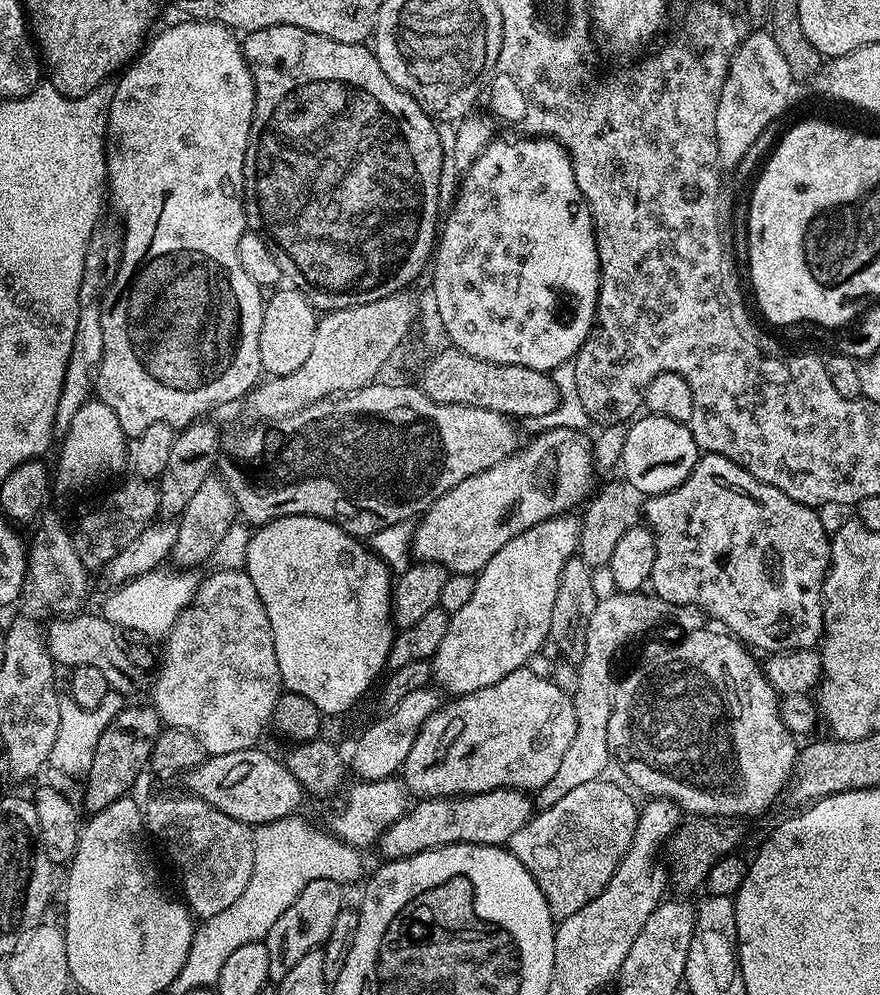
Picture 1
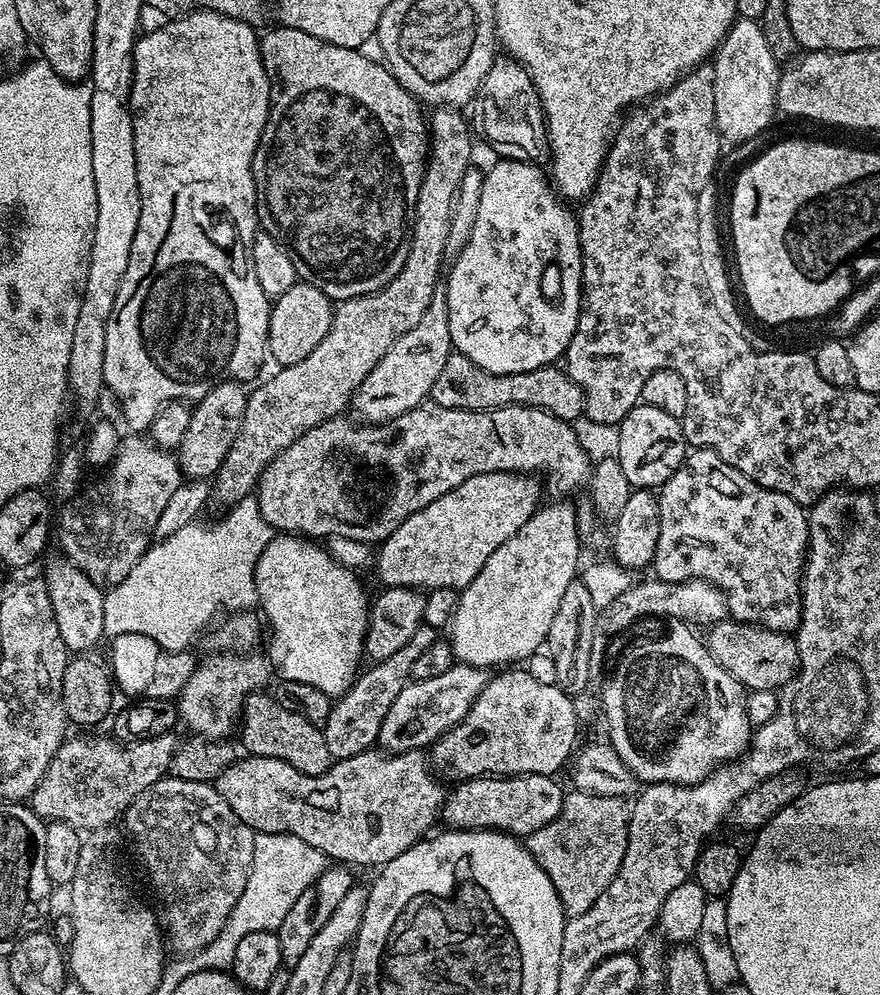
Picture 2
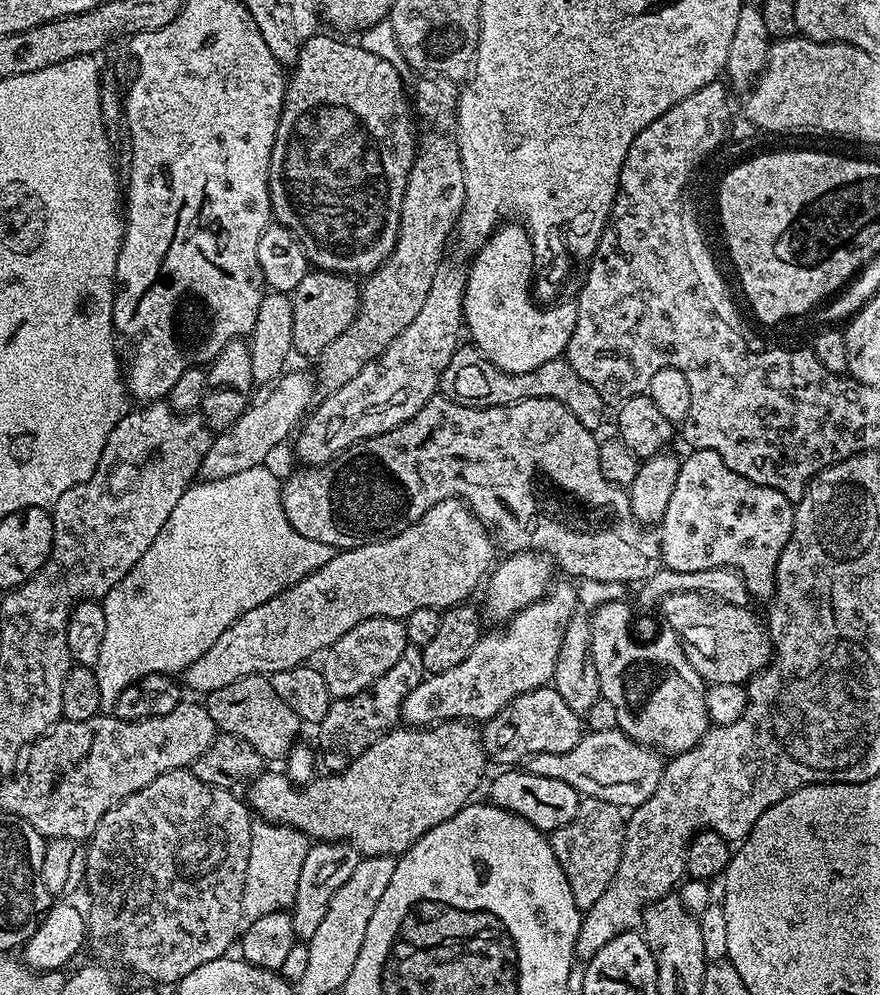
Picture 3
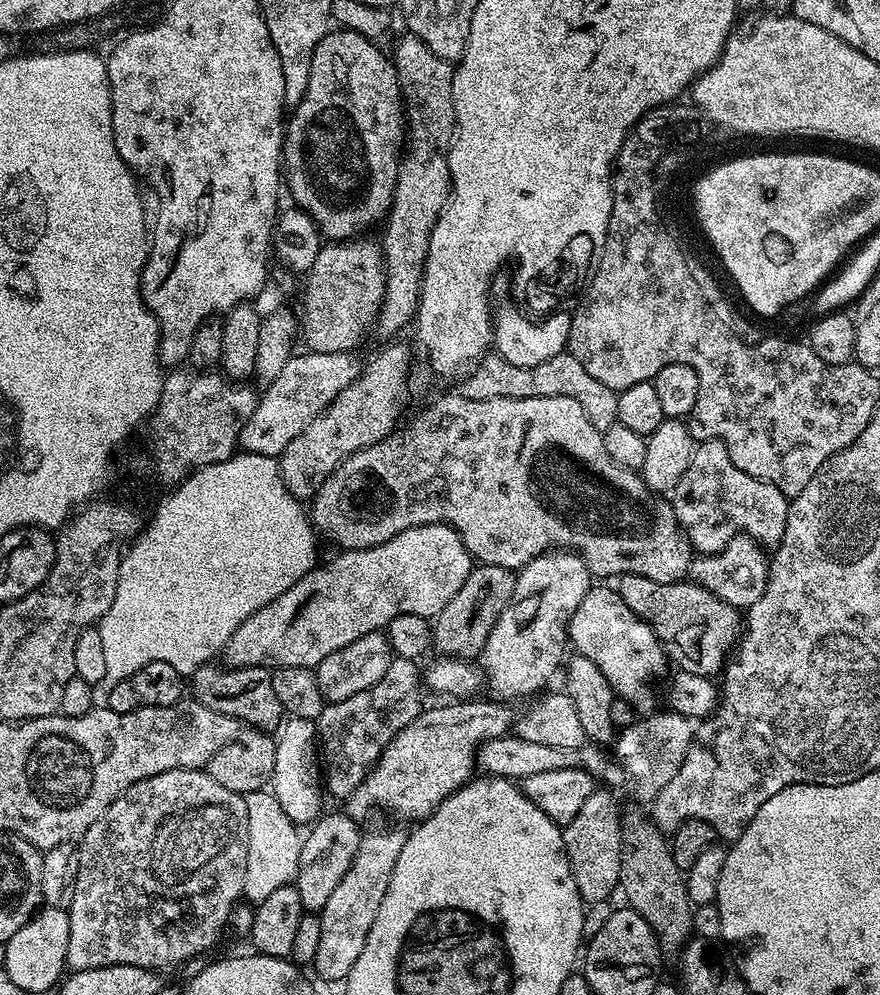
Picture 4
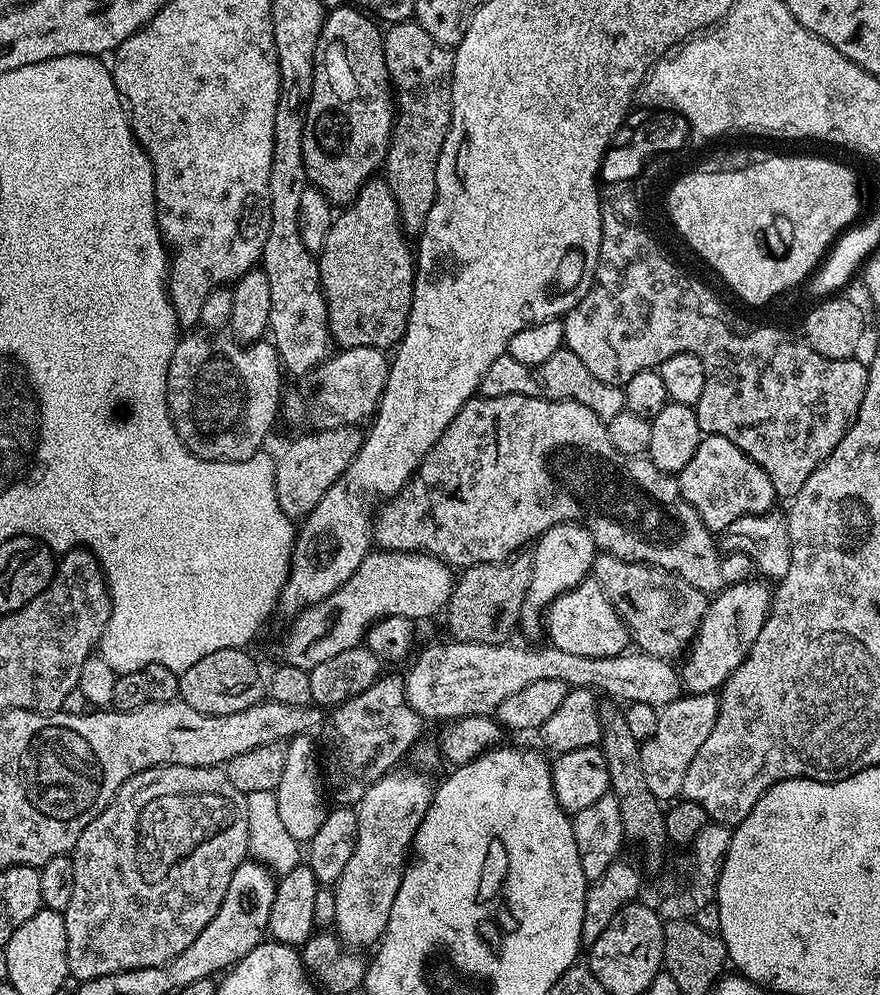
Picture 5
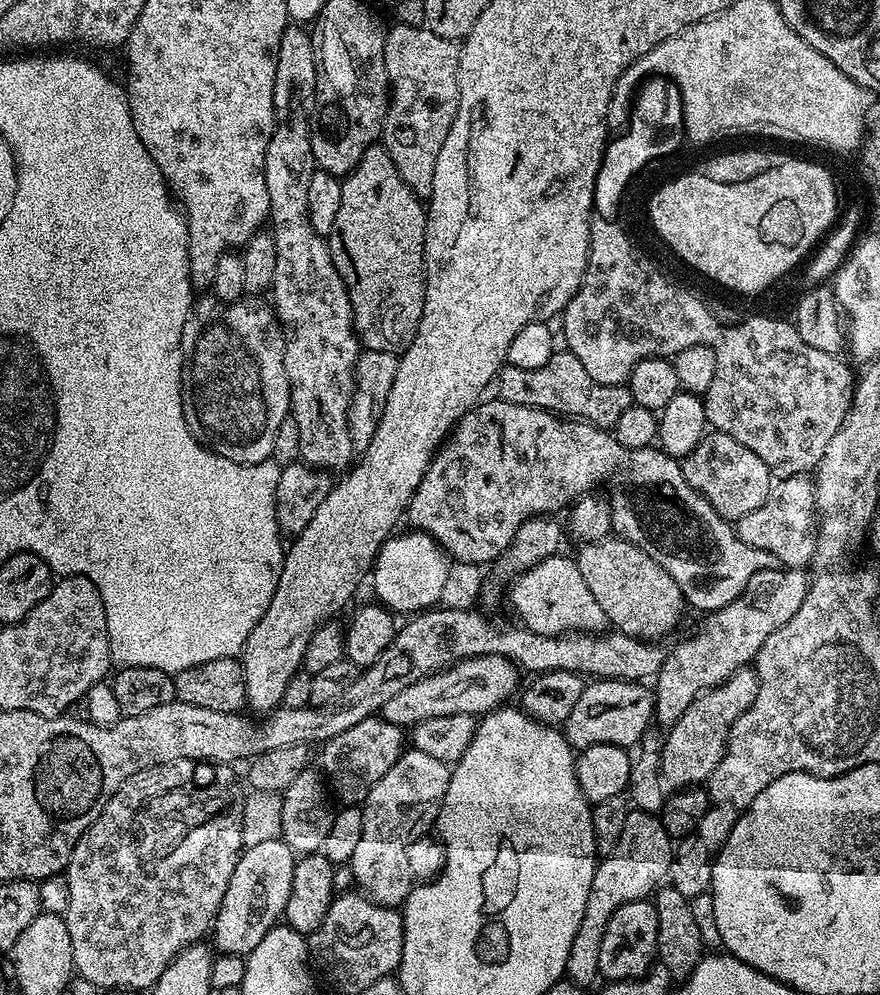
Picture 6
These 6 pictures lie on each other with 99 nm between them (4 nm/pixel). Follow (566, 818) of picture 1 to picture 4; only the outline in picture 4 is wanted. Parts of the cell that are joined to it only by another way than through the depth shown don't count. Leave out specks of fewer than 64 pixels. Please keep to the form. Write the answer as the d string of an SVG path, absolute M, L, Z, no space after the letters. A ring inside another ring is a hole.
M597 790L586 798L582 810L574 814L571 822L563 825L564 849L578 886L578 894L585 905L600 904L612 891L617 891L620 883L620 851L624 845L620 829L621 815L622 808L616 805L615 798L608 792Z

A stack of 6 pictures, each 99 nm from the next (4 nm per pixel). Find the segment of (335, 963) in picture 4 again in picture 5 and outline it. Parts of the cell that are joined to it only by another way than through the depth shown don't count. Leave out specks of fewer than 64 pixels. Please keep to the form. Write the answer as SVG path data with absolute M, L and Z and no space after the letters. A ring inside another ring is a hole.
M393 770L381 777L359 802L355 809L358 838L354 854L350 854L342 878L334 885L334 932L339 943L352 950L371 949L384 935L390 906L394 906L394 896L404 877L406 857L413 847L416 831L432 805L434 788L428 785L424 777L427 775L420 770L400 771Z

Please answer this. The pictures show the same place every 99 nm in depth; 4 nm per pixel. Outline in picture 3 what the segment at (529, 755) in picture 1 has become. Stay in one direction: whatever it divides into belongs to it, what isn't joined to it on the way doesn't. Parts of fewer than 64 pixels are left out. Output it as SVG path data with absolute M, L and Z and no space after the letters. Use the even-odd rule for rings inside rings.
M551 686L523 692L509 701L497 716L491 716L482 728L484 751L500 766L516 766L534 754L562 754L576 745L582 735L582 720Z

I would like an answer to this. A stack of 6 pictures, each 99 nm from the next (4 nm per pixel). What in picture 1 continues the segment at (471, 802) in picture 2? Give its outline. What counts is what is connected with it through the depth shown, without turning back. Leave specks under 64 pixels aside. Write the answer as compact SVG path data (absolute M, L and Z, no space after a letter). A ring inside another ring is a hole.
M499 788L498 790L490 790L489 792L473 792L471 796L438 796L435 798L424 798L419 802L413 803L405 812L402 818L398 818L398 822L394 822L394 826L390 826L380 835L378 841L378 849L384 855L385 861L400 860L404 856L413 856L414 854L422 854L426 850L434 850L435 848L445 848L451 844L495 844L497 846L507 845L510 838L514 838L514 834L518 834L518 830L522 830L522 826L526 826L526 822L532 819L534 815L534 800L527 791L519 788Z

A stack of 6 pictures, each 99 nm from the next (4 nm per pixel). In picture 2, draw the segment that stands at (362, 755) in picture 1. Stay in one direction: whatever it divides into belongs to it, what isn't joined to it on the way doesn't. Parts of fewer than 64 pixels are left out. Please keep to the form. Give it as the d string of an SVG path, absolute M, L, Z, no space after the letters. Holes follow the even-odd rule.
M459 662L453 663L446 674L437 674L435 678L425 680L412 680L391 703L386 718L382 719L376 744L389 754L427 749L441 736L445 736L455 724L464 721L478 694L482 694L485 683L485 669Z

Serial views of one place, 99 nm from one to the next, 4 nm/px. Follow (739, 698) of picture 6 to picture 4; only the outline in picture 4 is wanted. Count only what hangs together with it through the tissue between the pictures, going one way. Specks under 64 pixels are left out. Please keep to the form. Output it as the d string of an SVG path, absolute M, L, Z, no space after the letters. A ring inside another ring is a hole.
M671 710L663 711L656 712L645 720L637 719L635 723L619 729L614 740L620 768L624 771L633 794L645 802L655 800L659 792L670 783L670 778L678 774L684 755L694 743L693 721Z

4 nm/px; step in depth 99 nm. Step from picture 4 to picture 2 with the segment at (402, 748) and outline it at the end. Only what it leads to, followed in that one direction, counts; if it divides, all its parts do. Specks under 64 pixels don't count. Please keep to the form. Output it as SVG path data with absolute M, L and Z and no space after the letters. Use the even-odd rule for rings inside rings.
M369 750L337 759L328 771L321 772L318 776L294 770L294 766L278 758L248 754L226 766L226 770L222 770L222 774L214 782L214 787L222 794L222 798L226 798L230 810L234 810L234 814L238 814L238 818L242 818L242 822L246 822L246 826L250 826L255 833L288 832L314 846L314 850L328 857L329 861L339 862L344 866L383 866L398 858L398 854L419 844L427 833L424 831L432 823L437 823L446 795L446 788L439 782L441 783L434 775L423 751L389 754L383 750Z

